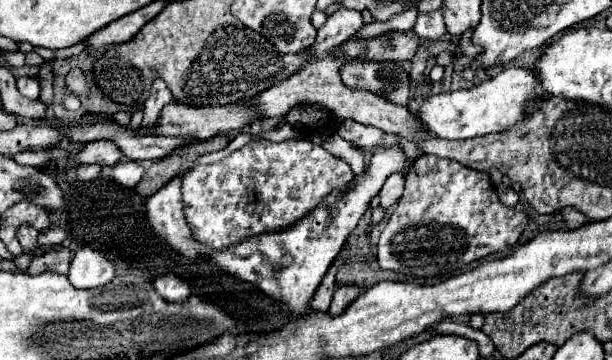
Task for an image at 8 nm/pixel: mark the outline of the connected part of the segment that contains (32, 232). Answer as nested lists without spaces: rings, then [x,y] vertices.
[[[21,224],[19,230],[17,230],[17,240],[21,242],[25,252],[37,248],[37,236],[39,236],[39,232],[33,226],[29,226],[29,224]]]

